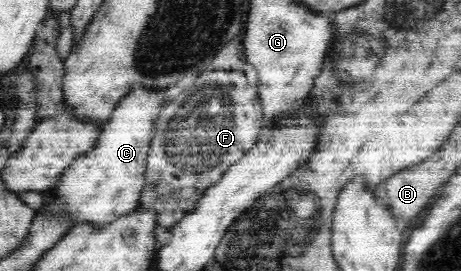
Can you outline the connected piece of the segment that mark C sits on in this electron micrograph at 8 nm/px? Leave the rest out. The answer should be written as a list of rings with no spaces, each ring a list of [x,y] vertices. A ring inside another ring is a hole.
[[[134,86],[130,96],[126,96],[112,112],[96,148],[75,160],[76,164],[71,164],[53,186],[51,192],[59,192],[59,199],[67,204],[67,212],[71,212],[72,229],[81,221],[87,221],[88,225],[108,225],[136,208],[145,185],[150,138],[155,132],[156,118],[159,119],[167,103],[166,91]]]

